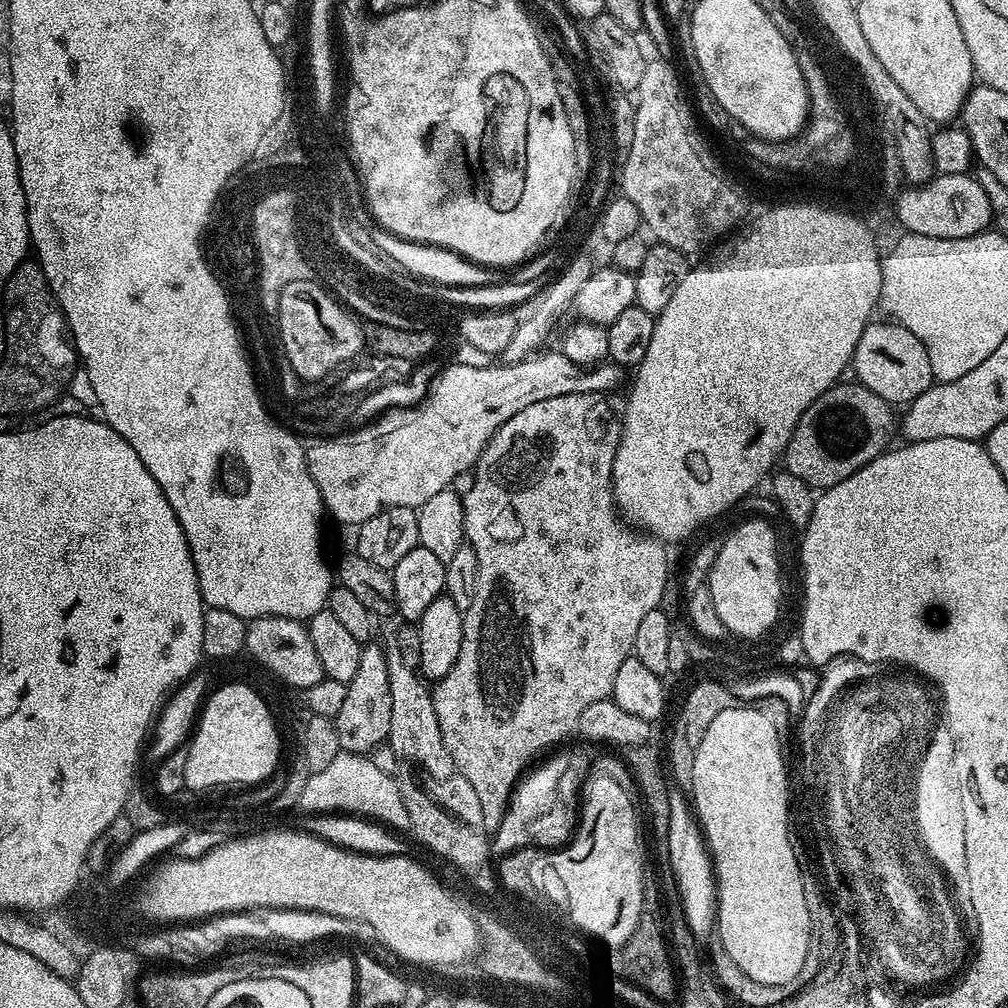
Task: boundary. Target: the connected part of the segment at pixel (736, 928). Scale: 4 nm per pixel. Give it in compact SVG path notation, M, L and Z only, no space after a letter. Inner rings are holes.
M742 706L738 710L729 712L722 710L714 722L702 734L702 740L694 752L693 784L690 789L690 800L694 805L694 816L702 829L706 841L707 850L711 855L714 865L716 895L718 897L718 934L720 932L719 947L730 954L734 963L754 982L766 982L767 984L785 984L790 982L802 970L806 958L810 955L810 949L814 944L814 923L810 910L807 909L805 895L803 894L803 880L805 873L800 872L798 853L793 850L792 843L786 830L786 819L782 813L782 784L779 773L778 748L782 744L782 737L776 733L771 718L762 714L754 706Z

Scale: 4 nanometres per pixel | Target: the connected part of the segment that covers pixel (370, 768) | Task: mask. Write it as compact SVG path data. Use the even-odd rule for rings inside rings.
M342 750L326 770L311 773L298 804L300 808L304 807L304 812L308 814L355 814L357 817L371 818L392 830L404 830L408 828L406 806L402 806L401 785L396 783L395 779L382 774L367 755Z

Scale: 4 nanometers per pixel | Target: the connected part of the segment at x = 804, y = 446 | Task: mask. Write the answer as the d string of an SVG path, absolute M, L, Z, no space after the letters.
M837 382L808 407L784 448L783 467L802 478L813 490L833 488L838 482L846 482L850 474L889 451L892 435L898 432L898 412L893 405L858 382L844 383Z

